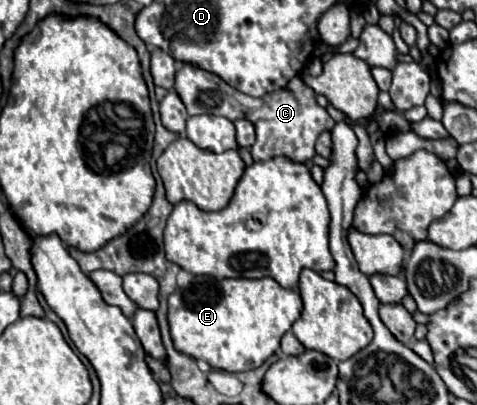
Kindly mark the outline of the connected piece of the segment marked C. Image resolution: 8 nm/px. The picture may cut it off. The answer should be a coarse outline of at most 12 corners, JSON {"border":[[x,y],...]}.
{"border":[[179,64],[191,116],[249,120],[255,162],[311,162],[335,120],[301,76],[253,98]]}

